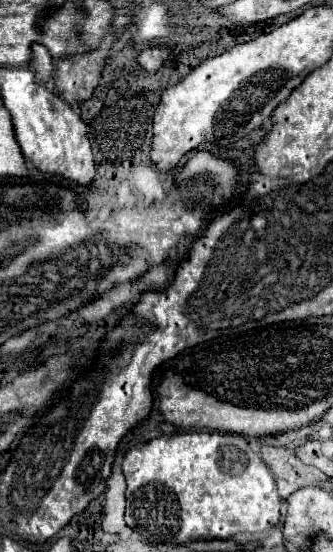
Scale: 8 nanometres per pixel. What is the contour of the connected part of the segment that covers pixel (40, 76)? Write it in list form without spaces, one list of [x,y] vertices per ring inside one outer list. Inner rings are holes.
[[[41,44],[33,46],[33,54],[35,54],[35,58],[33,58],[29,68],[33,72],[37,72],[37,80],[41,84],[45,84],[47,78],[49,78],[49,72],[51,72],[51,56],[49,56],[49,52]]]

